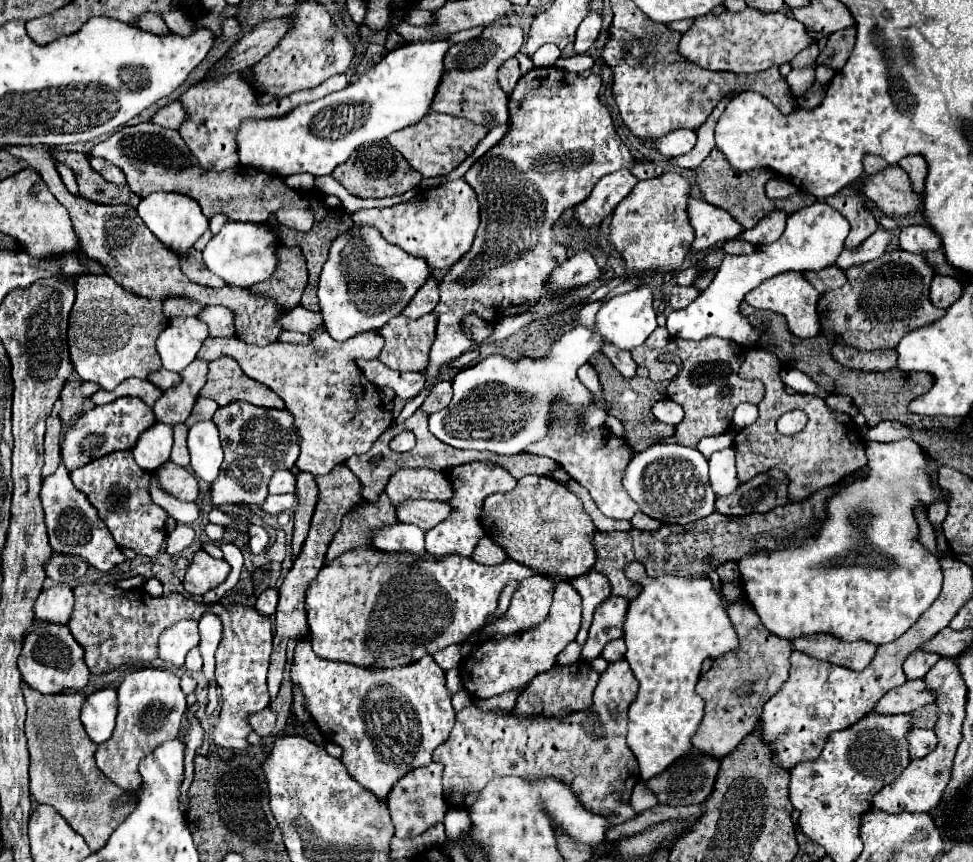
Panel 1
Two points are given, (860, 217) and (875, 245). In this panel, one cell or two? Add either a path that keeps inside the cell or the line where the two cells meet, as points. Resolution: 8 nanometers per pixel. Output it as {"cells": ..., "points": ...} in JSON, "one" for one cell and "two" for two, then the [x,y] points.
{"cells":"two","points":[[845,247],[857,248],[880,228]]}

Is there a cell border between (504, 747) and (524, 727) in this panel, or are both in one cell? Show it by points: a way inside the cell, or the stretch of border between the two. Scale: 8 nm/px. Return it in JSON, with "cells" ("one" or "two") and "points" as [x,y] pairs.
{"cells":"one","points":[[507,737]]}

